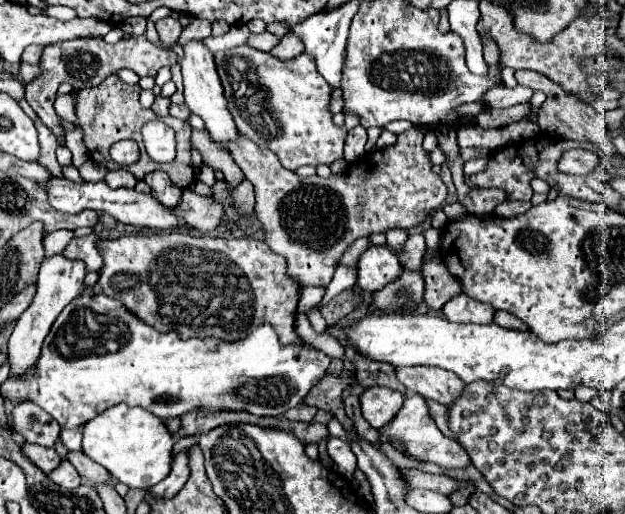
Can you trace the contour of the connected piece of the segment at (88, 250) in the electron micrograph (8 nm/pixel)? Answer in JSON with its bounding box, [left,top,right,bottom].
[64,233,104,271]

